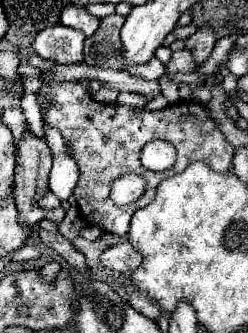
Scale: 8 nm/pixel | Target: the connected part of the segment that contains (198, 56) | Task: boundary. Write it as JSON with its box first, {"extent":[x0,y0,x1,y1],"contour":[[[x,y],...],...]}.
{"extent":[185,24,217,64],"contour":[[[205,24],[205,26],[201,26],[193,36],[189,36],[189,38],[185,40],[185,48],[193,52],[193,56],[195,56],[195,60],[197,60],[199,64],[203,64],[203,62],[209,58],[215,42],[217,42],[215,30],[213,30],[209,24]]]}

